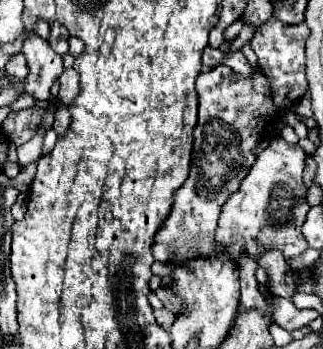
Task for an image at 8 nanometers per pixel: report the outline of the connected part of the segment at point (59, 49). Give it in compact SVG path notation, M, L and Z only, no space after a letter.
M53 23L53 25L51 25L51 35L49 35L47 43L51 45L51 49L53 49L55 53L65 55L65 53L67 53L67 37L69 37L67 29L63 29L63 25L59 25L59 23Z

